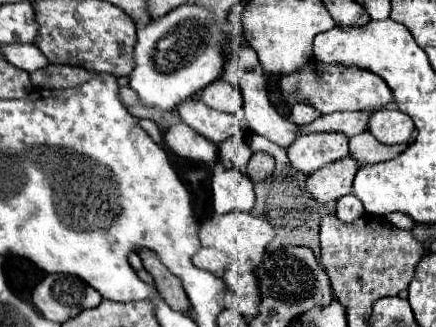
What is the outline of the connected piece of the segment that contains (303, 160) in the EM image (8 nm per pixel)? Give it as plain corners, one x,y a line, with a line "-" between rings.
304,133
288,147
290,163
304,173
312,173
326,163
334,163
348,153
344,133

